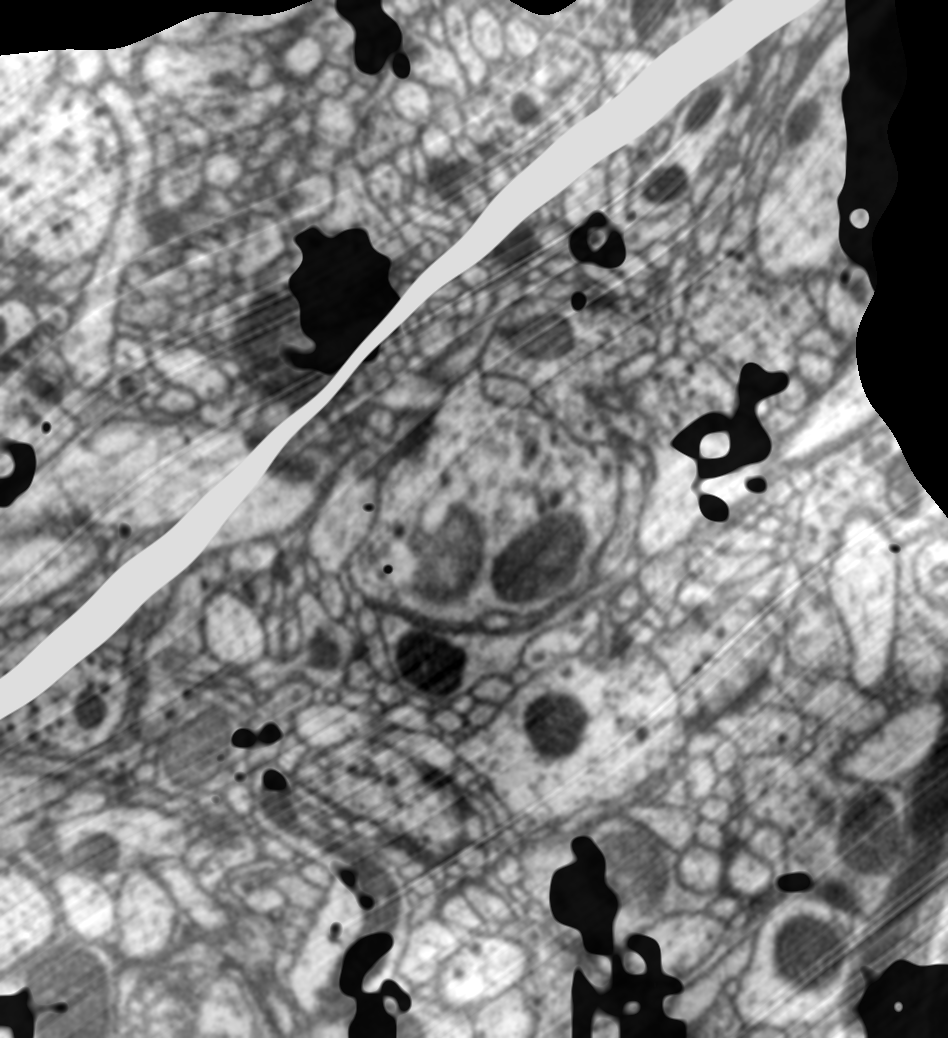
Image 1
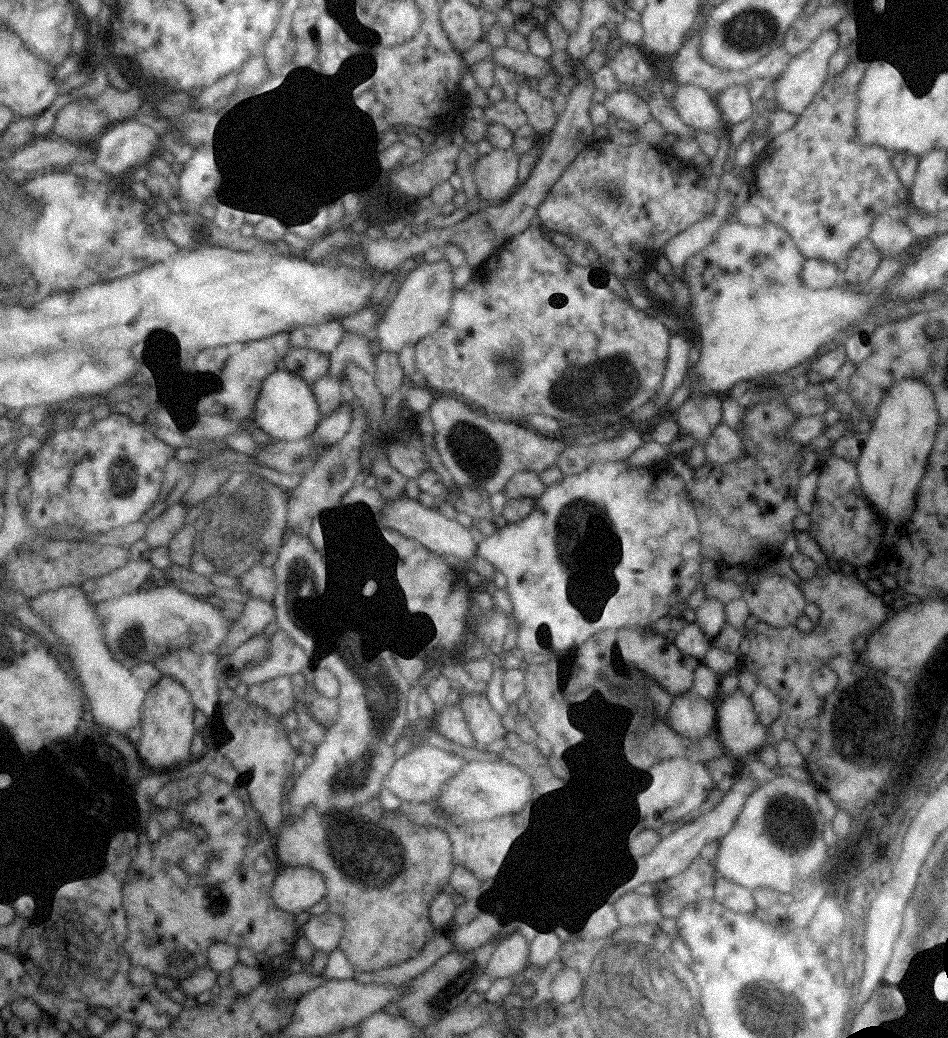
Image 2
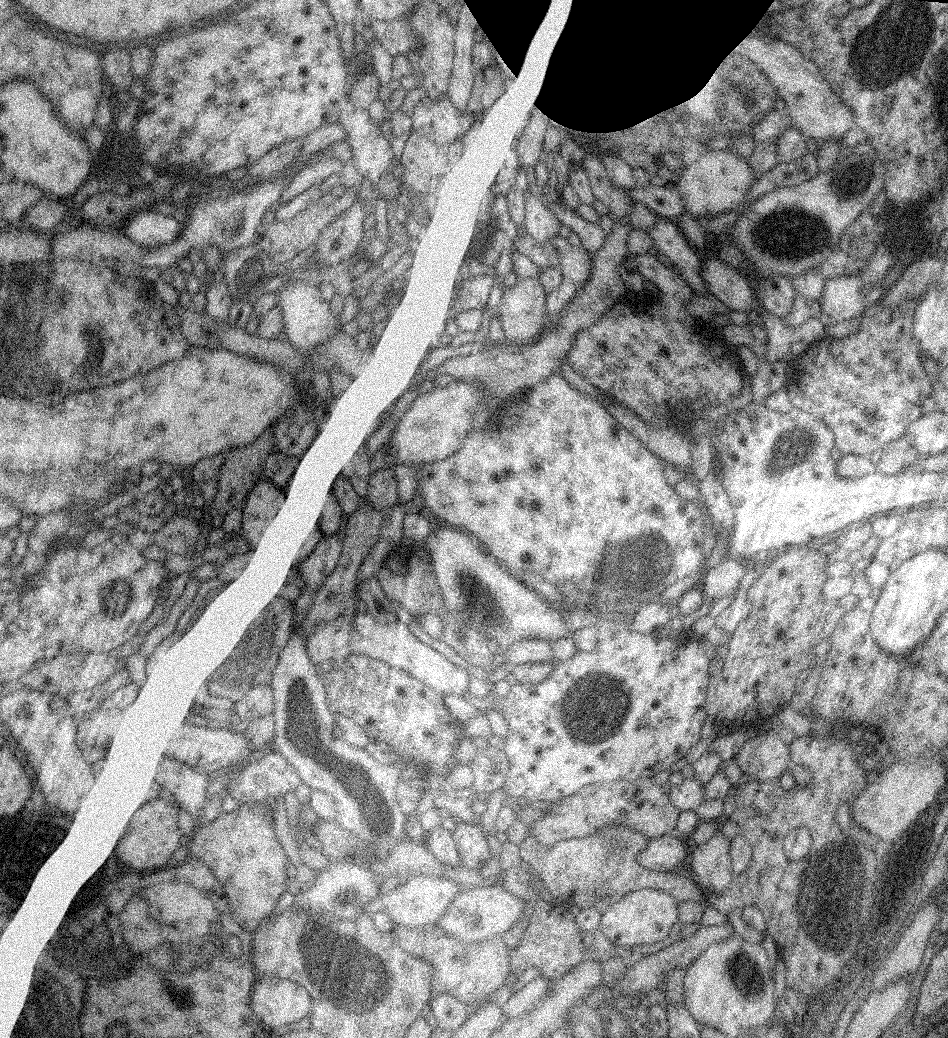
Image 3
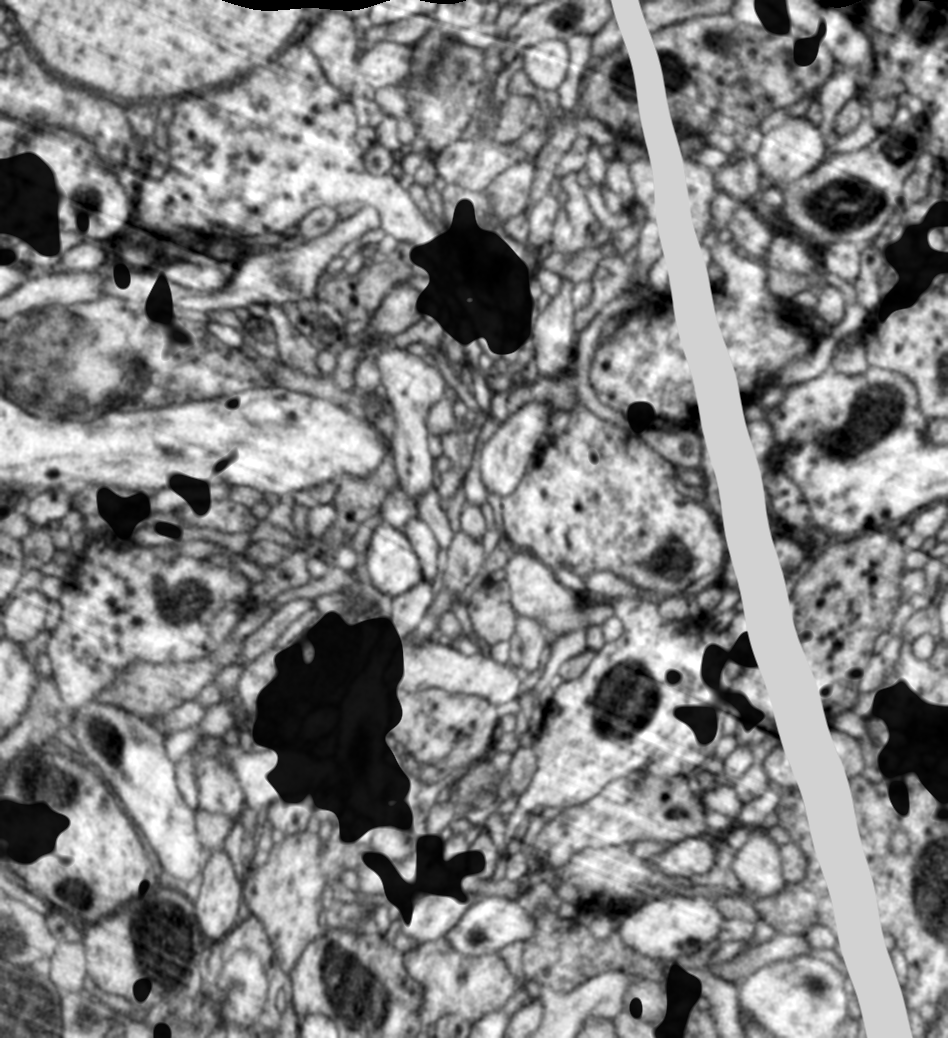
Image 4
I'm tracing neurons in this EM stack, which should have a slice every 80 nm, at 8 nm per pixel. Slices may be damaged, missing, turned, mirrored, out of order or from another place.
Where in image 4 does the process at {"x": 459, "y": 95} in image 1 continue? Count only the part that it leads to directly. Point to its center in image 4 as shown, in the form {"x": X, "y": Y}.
{"x": 562, "y": 20}

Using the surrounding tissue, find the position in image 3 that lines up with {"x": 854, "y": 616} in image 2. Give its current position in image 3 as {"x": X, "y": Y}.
{"x": 838, "y": 774}

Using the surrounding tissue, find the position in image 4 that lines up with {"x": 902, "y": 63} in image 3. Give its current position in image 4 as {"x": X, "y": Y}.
{"x": 945, "y": 25}

